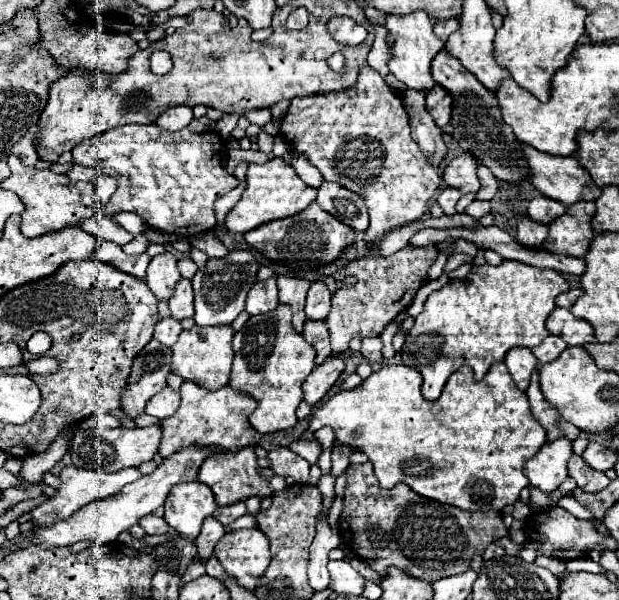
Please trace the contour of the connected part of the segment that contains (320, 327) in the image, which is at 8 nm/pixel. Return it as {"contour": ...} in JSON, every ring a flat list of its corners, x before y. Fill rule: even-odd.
{"contour":[[307,320,303,326,303,336,309,344,315,346,315,352,317,352,315,364,321,364,325,362,327,356,331,356,331,344,329,344,325,320]]}

